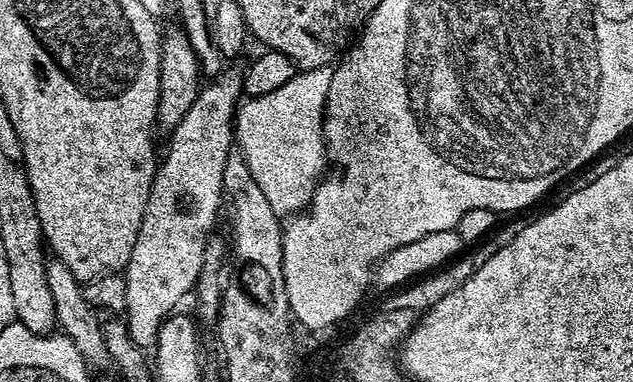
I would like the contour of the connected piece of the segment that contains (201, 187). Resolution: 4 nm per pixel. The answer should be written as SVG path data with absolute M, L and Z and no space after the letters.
M239 70L227 71L201 88L186 116L169 134L166 155L152 178L134 253L130 253L130 261L122 272L126 281L123 314L128 336L141 349L155 348L165 319L179 308L176 306L184 294L195 288L204 271L206 245L224 195L225 165L234 147L235 112L243 94L243 74Z

